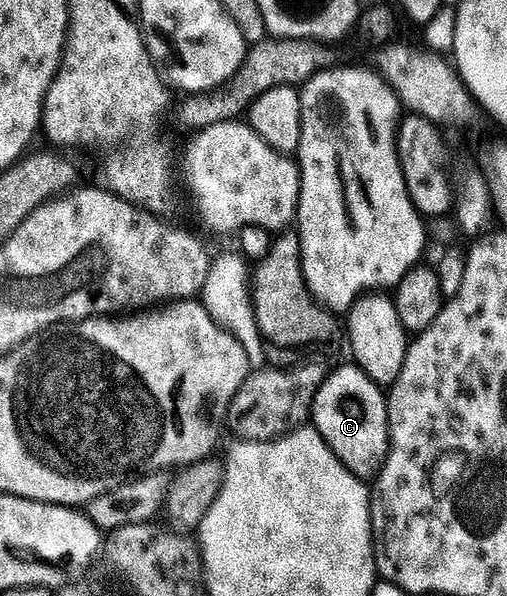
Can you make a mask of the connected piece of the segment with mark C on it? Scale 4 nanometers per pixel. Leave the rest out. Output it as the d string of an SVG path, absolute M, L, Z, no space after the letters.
M355 364L329 373L313 400L311 421L338 460L361 480L372 480L388 457L388 400L385 391Z

